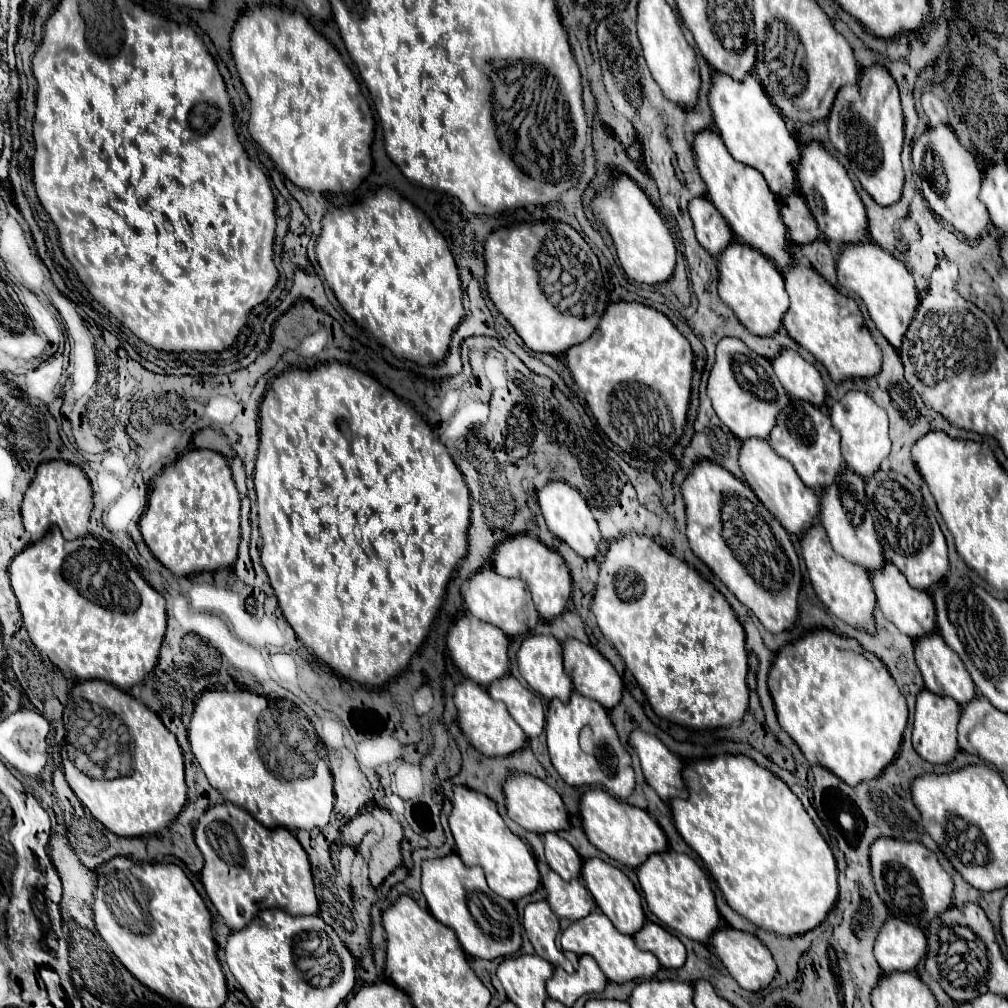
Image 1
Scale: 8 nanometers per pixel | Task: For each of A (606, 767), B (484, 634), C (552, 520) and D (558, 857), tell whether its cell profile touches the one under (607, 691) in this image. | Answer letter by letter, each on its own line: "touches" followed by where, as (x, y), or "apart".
A: touches (591, 699)
B: apart
C: apart
D: apart

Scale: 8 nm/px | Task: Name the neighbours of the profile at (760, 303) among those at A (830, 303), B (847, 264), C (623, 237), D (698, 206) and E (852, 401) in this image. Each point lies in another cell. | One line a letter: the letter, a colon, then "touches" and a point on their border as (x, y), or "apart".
A: touches (788, 299)
B: apart
C: apart
D: touches (724, 247)
E: apart

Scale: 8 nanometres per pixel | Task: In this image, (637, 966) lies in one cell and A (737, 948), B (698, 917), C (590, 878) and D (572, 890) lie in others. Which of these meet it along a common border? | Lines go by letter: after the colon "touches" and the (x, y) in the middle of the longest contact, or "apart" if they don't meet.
A: apart
B: apart
C: touches (613, 923)
D: touches (585, 916)

